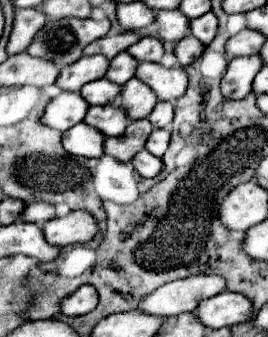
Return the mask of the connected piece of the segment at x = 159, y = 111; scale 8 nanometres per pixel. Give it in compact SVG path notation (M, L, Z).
M158 102L152 110L152 114L148 116L148 120L154 128L166 128L172 122L172 116L174 116L172 102Z

